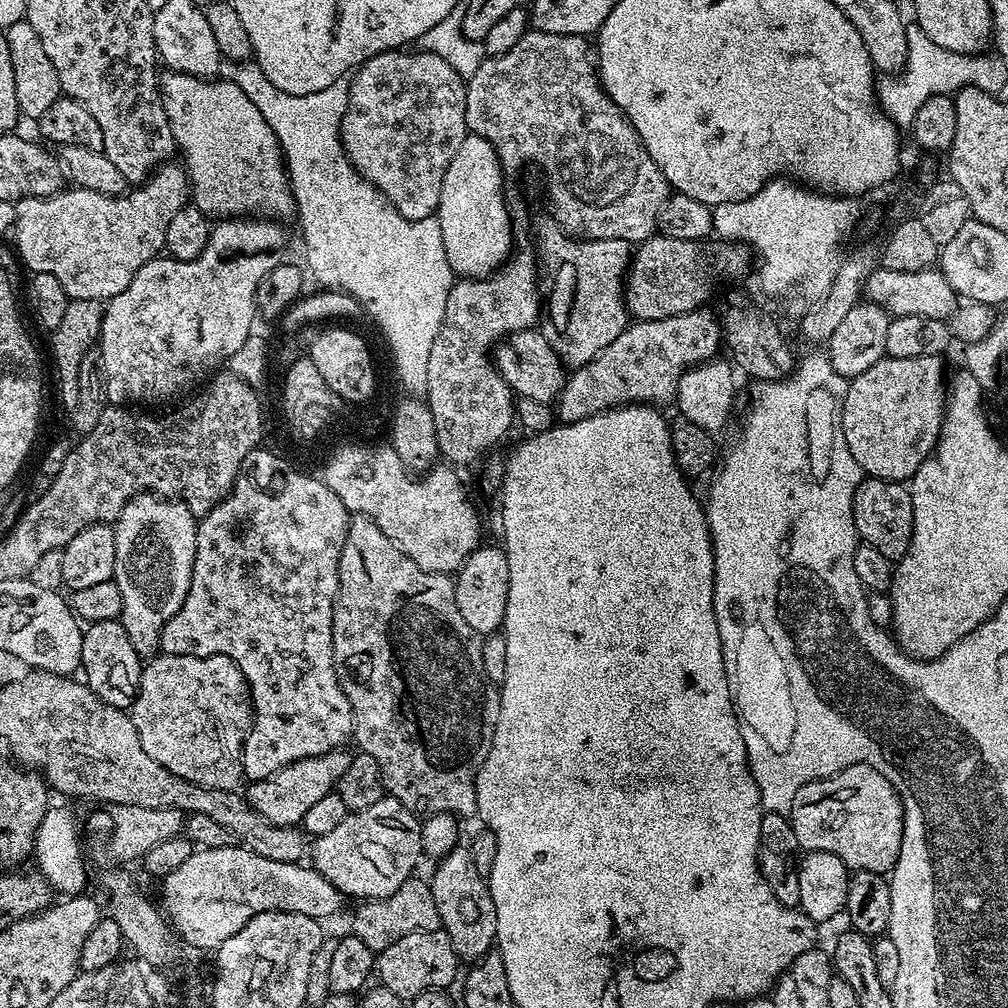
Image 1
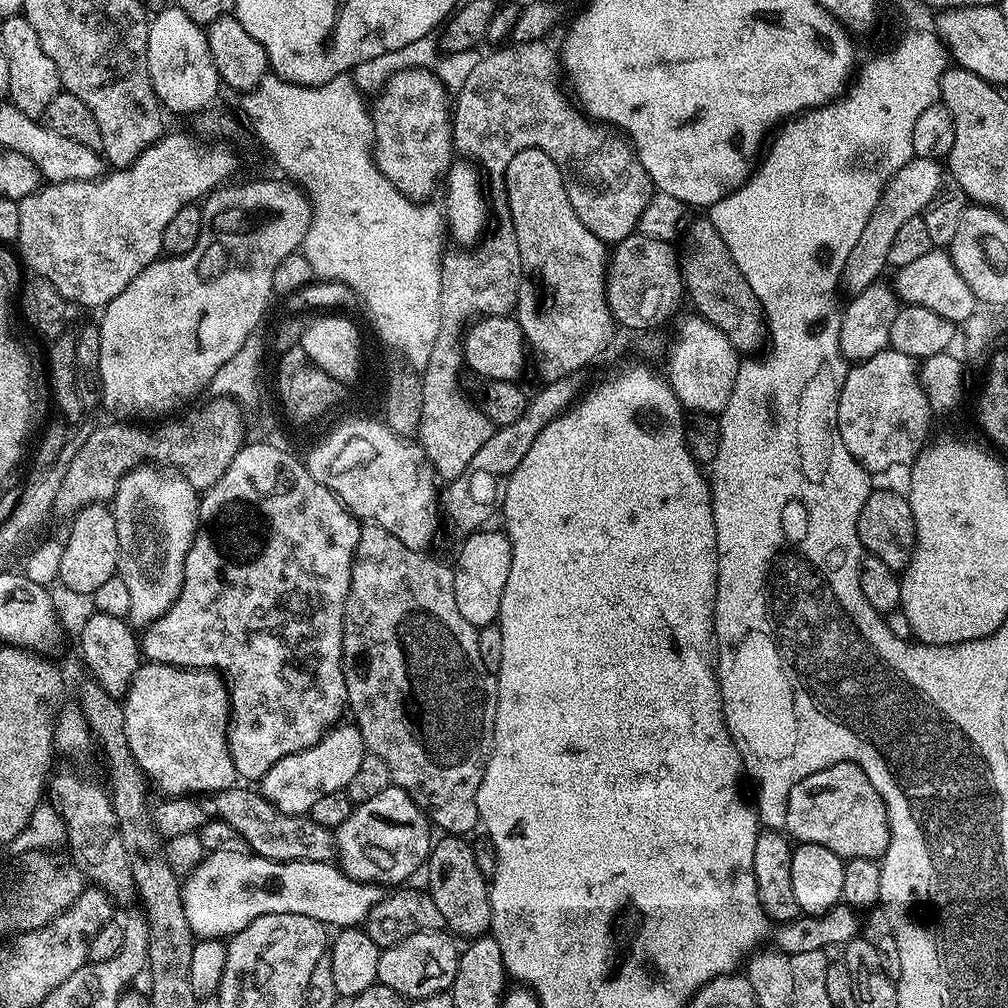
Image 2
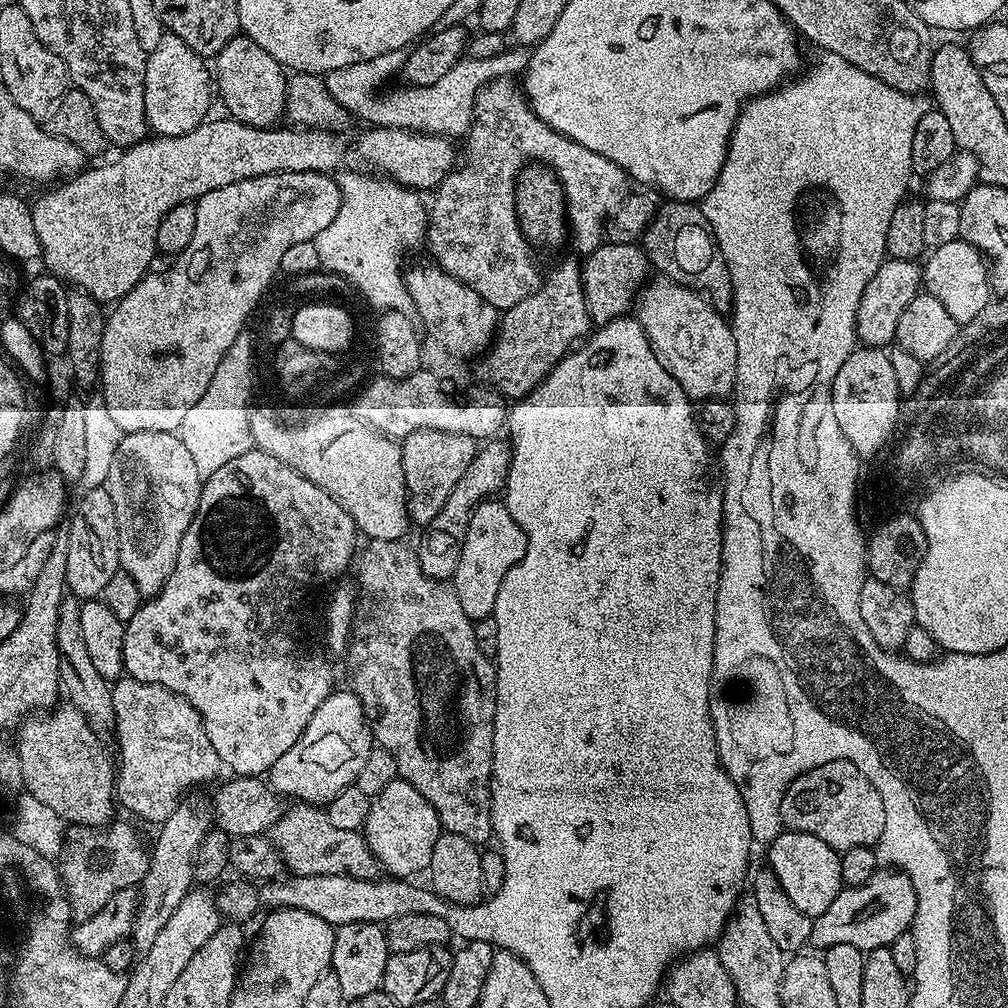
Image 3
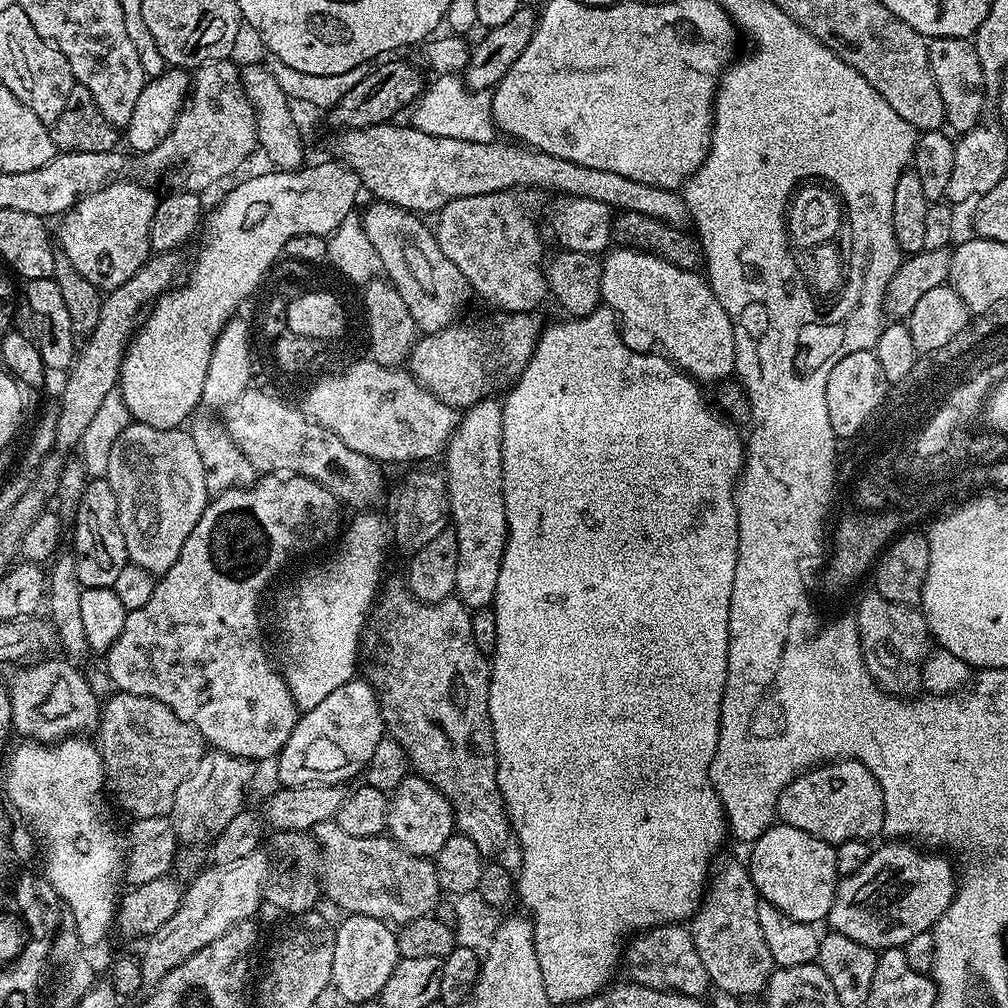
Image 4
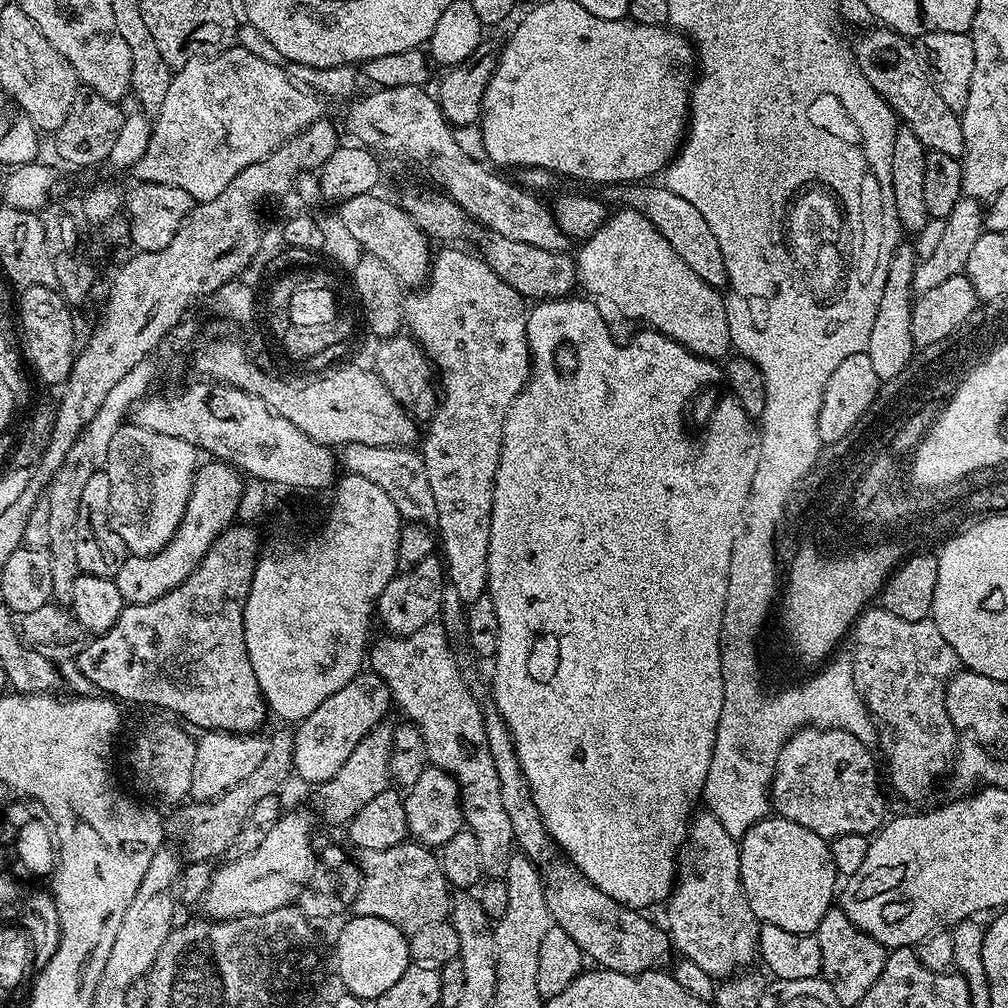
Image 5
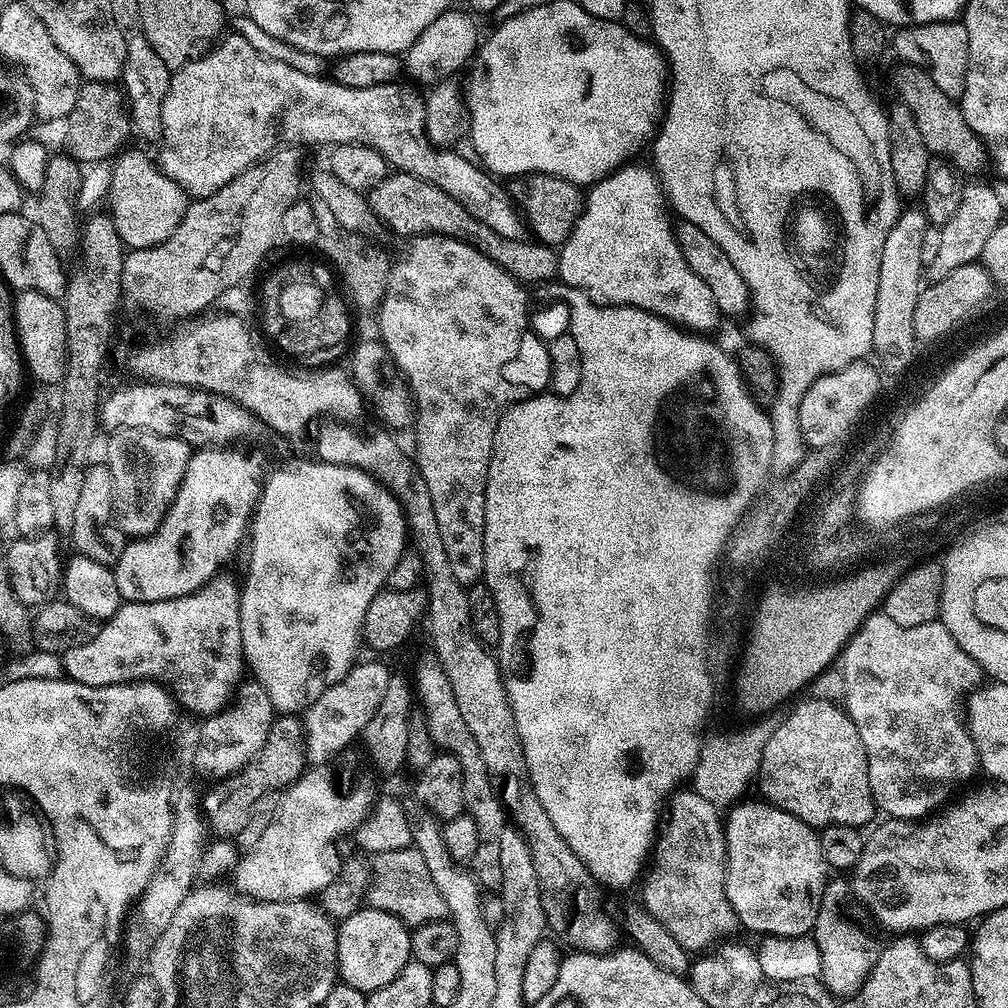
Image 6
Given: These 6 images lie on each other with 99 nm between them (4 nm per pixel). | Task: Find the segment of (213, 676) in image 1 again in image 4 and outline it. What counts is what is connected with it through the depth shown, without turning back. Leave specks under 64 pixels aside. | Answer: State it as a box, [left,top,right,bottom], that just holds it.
[98,692,206,820]

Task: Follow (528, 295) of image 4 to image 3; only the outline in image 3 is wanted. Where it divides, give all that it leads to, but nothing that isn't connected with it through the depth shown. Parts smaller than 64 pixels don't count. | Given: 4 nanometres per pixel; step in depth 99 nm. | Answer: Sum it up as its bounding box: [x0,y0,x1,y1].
[426,75,630,310]

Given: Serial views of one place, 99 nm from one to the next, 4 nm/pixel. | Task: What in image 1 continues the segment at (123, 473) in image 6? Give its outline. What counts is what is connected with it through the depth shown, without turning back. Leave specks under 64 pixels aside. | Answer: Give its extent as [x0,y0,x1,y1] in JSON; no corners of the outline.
[112,492,198,658]

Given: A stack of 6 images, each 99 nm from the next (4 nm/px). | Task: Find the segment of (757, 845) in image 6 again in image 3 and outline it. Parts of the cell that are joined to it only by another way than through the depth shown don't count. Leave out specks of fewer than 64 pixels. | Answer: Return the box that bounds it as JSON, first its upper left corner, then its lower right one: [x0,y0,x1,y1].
[766,831,845,918]

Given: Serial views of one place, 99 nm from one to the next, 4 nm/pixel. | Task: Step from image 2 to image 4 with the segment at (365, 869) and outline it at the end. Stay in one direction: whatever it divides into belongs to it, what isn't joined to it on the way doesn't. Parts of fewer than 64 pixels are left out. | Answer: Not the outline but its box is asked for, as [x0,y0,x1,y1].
[386,774,454,858]

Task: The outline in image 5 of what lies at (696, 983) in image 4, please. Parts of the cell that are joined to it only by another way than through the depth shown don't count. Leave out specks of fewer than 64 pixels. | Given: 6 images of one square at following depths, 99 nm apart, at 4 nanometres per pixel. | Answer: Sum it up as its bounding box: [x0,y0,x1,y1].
[484,710,674,976]

